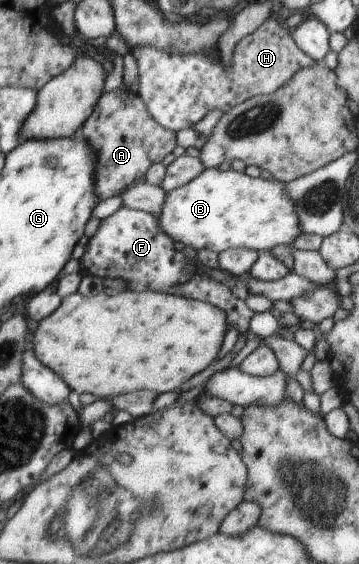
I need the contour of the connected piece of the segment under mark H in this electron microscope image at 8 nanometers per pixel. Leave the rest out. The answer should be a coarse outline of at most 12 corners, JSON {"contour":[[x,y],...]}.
{"contour":[[281,20],[225,67],[201,53],[131,51],[137,93],[170,131],[274,93],[315,64]]}

